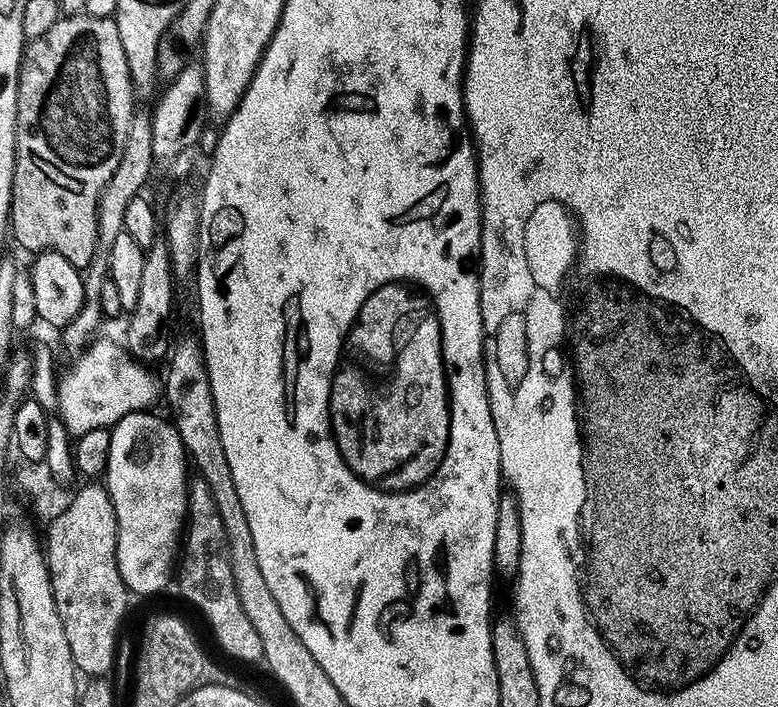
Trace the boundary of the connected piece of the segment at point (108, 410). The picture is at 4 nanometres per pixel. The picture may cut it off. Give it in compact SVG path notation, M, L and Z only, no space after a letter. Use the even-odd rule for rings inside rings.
M93 339L92 343L73 359L77 360L64 373L61 371L58 376L56 385L58 419L72 438L80 437L95 428L111 429L124 415L131 412L143 412L152 406L148 404L154 403L158 398L160 400L162 396L161 377L155 376L151 372L153 369L147 363L141 363L133 357L119 339L118 341L100 339Z

